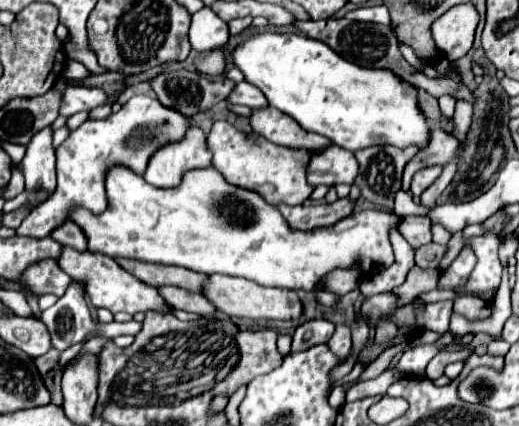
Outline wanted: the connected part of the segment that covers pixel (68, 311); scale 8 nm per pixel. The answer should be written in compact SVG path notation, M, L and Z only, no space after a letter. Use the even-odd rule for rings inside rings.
M72 282L66 290L66 294L48 310L44 310L40 314L40 320L48 326L50 334L52 334L52 346L58 350L66 350L68 346L82 342L88 334L98 334L98 336L106 336L106 338L116 338L116 336L124 336L124 334L138 334L140 332L140 322L112 322L112 324L100 324L100 322L92 322L90 312L86 310L86 300L84 300L86 288L80 282Z

